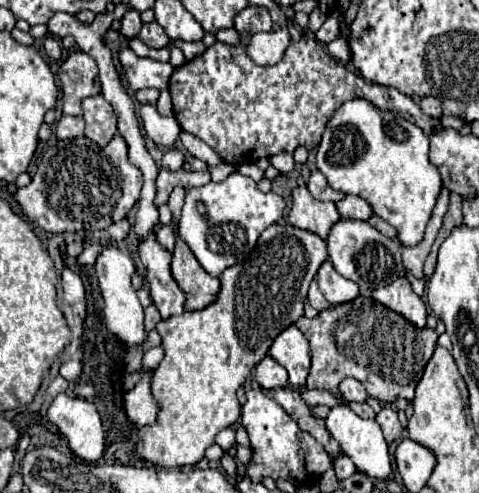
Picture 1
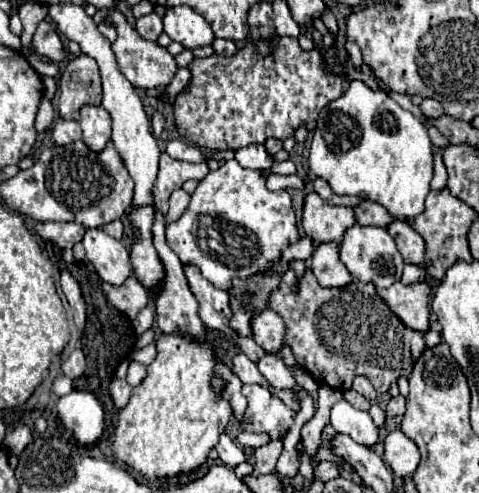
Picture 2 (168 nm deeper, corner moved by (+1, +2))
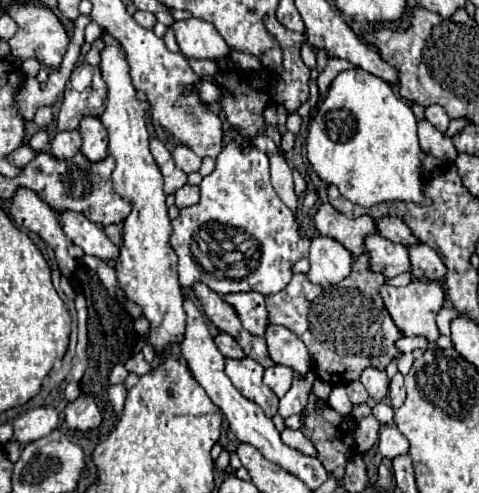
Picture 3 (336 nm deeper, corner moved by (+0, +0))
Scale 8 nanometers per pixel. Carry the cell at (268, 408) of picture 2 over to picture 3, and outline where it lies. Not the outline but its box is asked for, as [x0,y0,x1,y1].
[225,357,279,417]

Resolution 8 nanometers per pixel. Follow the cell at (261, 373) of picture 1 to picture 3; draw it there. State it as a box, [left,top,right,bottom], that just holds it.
[263,365,293,397]

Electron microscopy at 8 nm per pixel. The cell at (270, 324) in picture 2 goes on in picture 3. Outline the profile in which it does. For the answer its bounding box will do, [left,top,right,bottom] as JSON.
[221,291,267,335]

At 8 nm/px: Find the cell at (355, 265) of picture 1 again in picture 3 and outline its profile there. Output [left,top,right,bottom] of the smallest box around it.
[365,233,411,279]

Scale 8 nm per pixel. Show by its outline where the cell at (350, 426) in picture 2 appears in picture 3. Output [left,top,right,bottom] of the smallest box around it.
[329,385,353,417]

